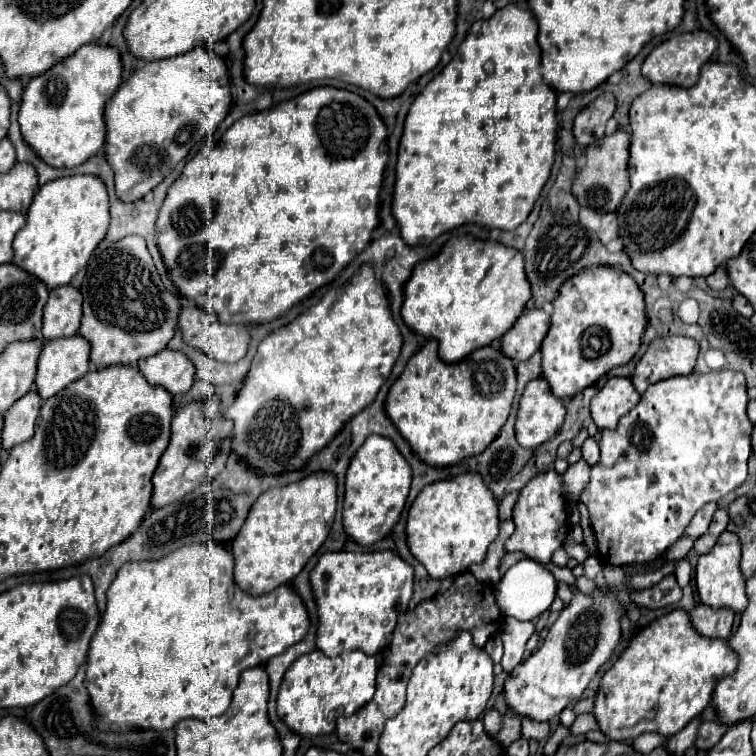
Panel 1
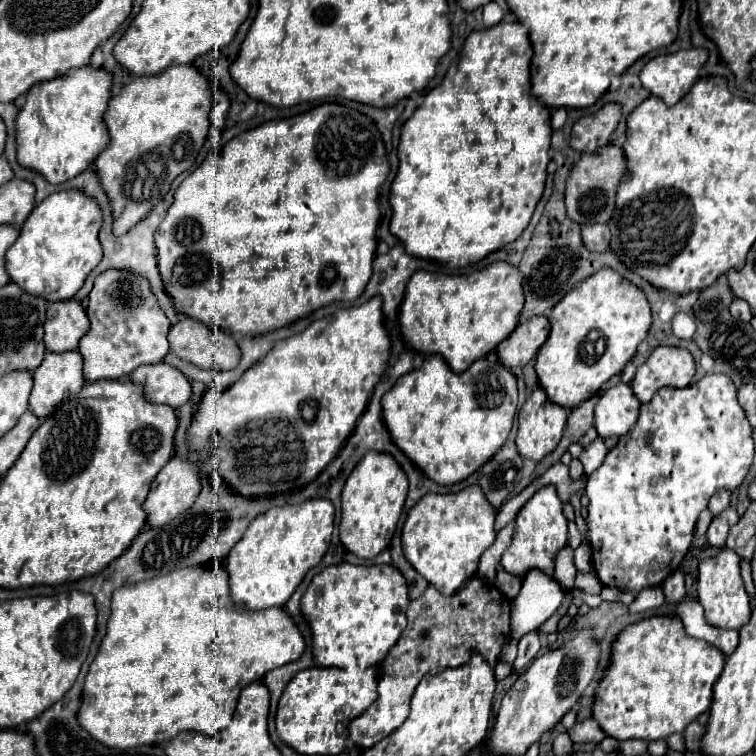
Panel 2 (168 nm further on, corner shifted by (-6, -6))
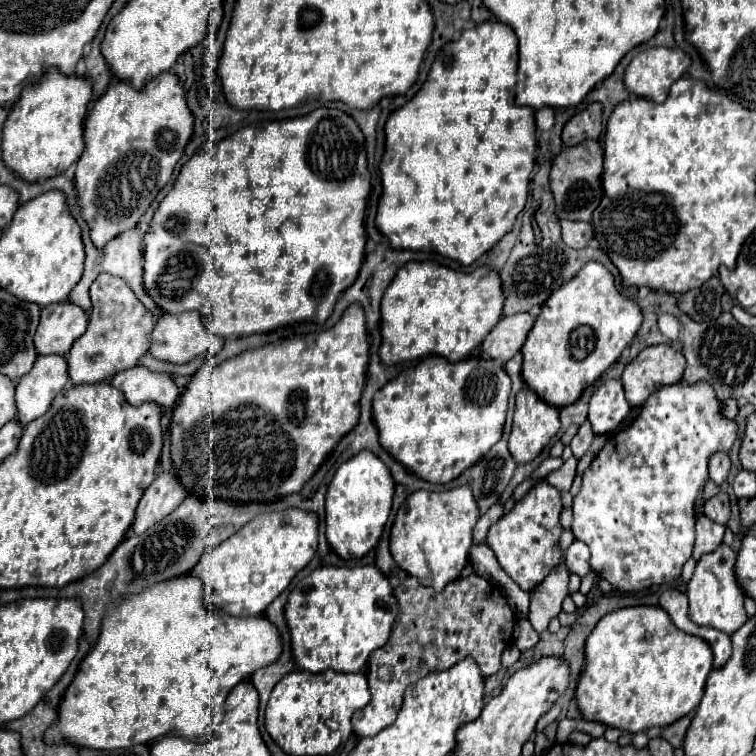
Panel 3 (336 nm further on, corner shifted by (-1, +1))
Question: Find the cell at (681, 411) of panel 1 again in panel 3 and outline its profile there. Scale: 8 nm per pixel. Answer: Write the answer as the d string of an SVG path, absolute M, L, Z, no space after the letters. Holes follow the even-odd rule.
M677 383L677 385L667 385L667 387L661 387L659 391L655 391L647 399L647 403L641 407L639 417L625 431L613 435L613 439L609 439L605 443L601 453L593 459L593 463L583 473L583 489L573 499L573 525L571 525L575 537L579 541L587 543L587 547L591 549L591 569L597 575L601 575L601 579L607 579L613 585L613 589L617 589L617 591L633 593L633 591L649 589L651 585L669 583L681 575L681 569L687 563L687 559L691 557L693 545L695 545L695 499L697 499L697 493L703 489L703 485L709 479L707 461L709 461L711 453L715 453L715 451L731 451L731 445L735 441L735 431L737 431L735 421L725 419L721 415L721 401L715 399L715 391L711 391L711 387L707 387L705 383L695 383L695 385Z

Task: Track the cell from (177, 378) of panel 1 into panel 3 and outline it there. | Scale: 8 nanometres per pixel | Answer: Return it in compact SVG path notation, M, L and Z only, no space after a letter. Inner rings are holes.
M139 365L117 373L111 379L111 385L117 387L131 405L151 401L163 409L171 409L179 397L179 389L169 375L157 375Z

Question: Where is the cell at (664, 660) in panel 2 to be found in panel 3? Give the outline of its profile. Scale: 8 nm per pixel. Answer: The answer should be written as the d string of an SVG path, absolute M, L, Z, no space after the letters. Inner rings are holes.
M623 607L603 615L587 637L585 667L575 689L575 701L587 721L601 721L621 731L639 733L649 727L667 727L699 705L709 671L711 647L693 635L683 635L661 607Z

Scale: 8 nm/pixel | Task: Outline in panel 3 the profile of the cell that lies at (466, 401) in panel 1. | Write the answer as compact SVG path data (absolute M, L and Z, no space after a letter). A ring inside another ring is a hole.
M425 357L375 393L373 419L381 447L417 477L429 483L449 483L475 465L503 433L511 379L501 363L491 359L463 359L449 363L443 357Z

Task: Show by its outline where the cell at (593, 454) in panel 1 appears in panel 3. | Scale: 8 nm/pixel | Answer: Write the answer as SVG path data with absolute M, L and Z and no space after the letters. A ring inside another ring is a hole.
M585 421L581 427L579 427L579 431L577 431L577 435L573 437L573 441L571 441L571 449L573 449L573 455L577 457L577 459L581 459L585 453L587 453L587 449L589 449L589 445L591 445L591 441L595 439L595 433L593 433L593 429L591 429L591 423L589 421Z

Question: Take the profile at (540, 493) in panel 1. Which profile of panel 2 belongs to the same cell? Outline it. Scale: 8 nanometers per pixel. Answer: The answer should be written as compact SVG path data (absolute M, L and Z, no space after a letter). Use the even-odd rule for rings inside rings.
M544 486L540 488L518 512L516 528L510 548L502 556L502 566L518 576L524 576L530 568L540 568L544 574L554 572L554 558L568 542L568 520L562 512L562 502L556 494L556 488Z

